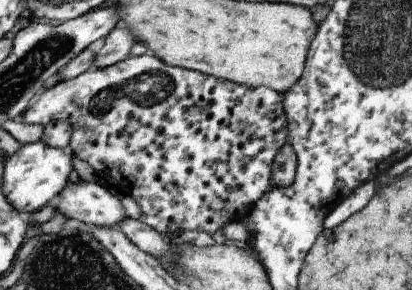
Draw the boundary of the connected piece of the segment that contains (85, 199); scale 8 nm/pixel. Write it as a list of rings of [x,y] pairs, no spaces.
[[[78,181],[68,185],[60,193],[58,212],[85,225],[117,228],[124,219],[124,205],[117,196],[95,182]]]

